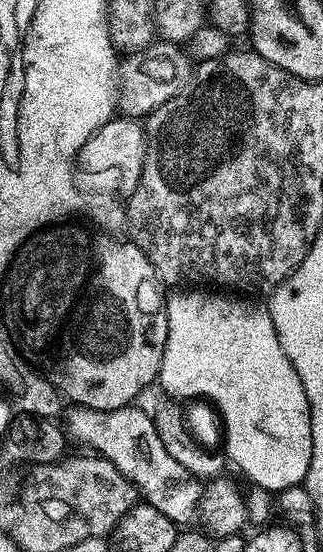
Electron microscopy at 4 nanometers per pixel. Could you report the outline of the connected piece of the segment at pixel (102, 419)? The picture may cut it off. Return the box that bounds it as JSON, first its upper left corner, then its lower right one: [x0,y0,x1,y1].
[66,404,203,524]

